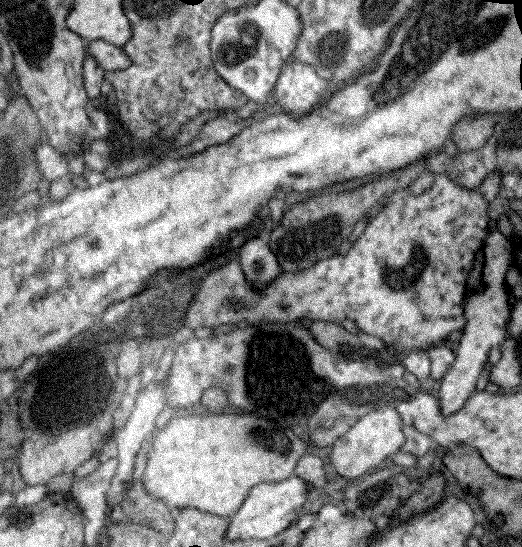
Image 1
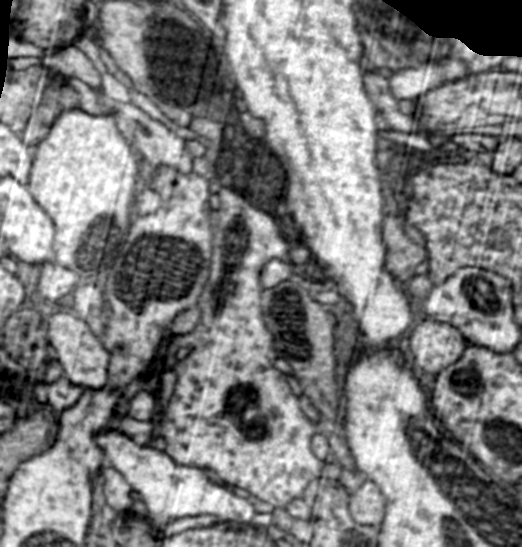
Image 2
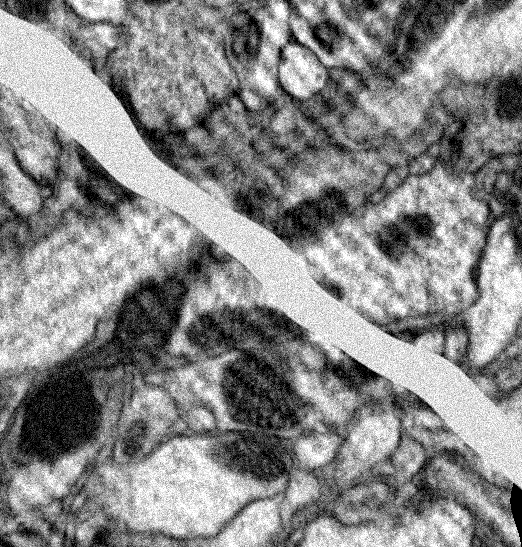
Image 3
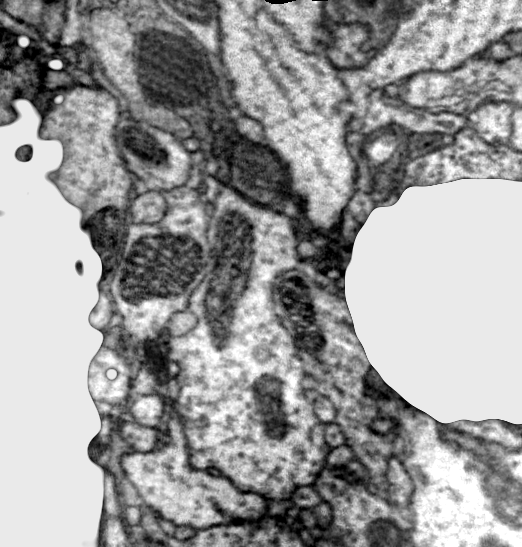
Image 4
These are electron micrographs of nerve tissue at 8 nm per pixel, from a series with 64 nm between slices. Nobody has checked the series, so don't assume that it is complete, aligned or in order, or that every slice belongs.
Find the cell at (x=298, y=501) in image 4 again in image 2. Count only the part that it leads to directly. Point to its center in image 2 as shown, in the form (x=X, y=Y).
(x=298, y=509)

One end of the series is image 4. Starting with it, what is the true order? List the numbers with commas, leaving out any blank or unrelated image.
4, 3, 2, 1

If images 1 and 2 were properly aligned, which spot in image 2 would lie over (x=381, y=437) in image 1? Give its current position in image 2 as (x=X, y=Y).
(x=78, y=361)

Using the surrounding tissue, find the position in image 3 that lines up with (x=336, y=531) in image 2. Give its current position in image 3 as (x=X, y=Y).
(x=503, y=129)

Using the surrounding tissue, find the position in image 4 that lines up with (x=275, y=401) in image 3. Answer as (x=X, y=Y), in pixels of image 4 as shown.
(x=148, y=283)

